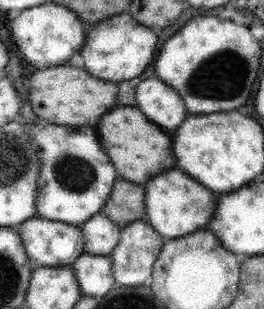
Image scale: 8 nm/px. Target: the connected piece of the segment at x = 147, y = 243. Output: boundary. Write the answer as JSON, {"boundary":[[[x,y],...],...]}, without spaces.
{"boundary":[[[145,220],[131,221],[121,228],[120,238],[108,257],[115,285],[147,284],[163,240]]]}

